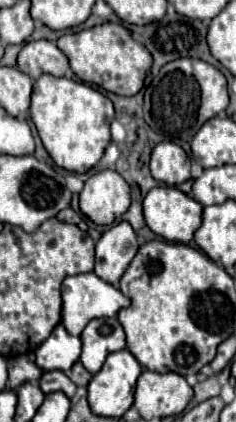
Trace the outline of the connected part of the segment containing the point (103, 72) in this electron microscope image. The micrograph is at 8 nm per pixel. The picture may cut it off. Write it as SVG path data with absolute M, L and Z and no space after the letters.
M103 23L77 33L67 33L57 41L57 47L67 55L73 73L85 81L103 87L117 95L135 95L143 87L147 71L151 69L151 53L143 43L135 41L131 31L119 23Z

